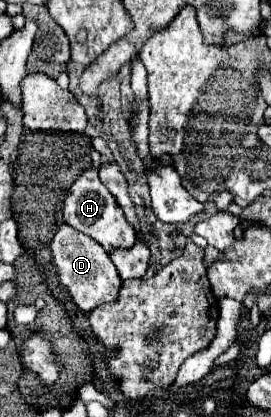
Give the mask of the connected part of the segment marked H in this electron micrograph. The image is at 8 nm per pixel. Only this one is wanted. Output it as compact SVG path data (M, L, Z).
M93 151L93 167L83 171L73 183L73 187L69 187L69 195L63 207L65 221L73 225L77 231L93 237L99 245L103 245L107 253L111 253L111 249L117 249L117 247L131 247L137 241L137 233L133 231L133 225L125 219L125 213L121 211L121 207L117 207L117 201L113 199L113 195L109 195L109 189L101 183L97 171L99 171L99 153Z

